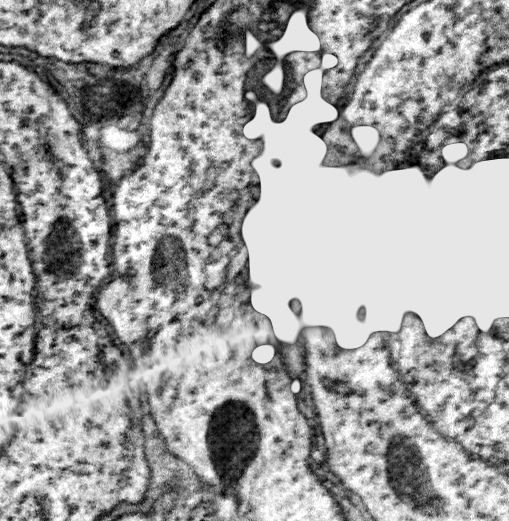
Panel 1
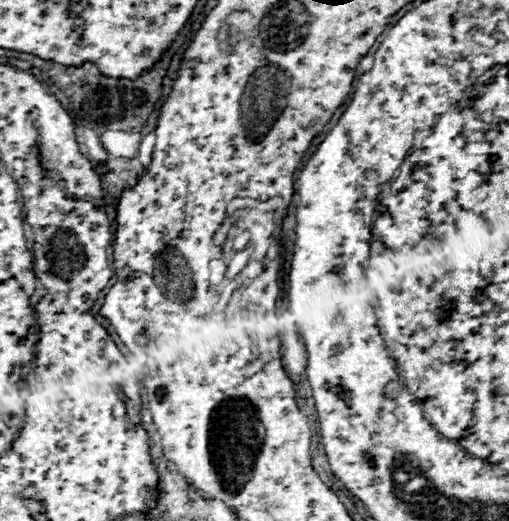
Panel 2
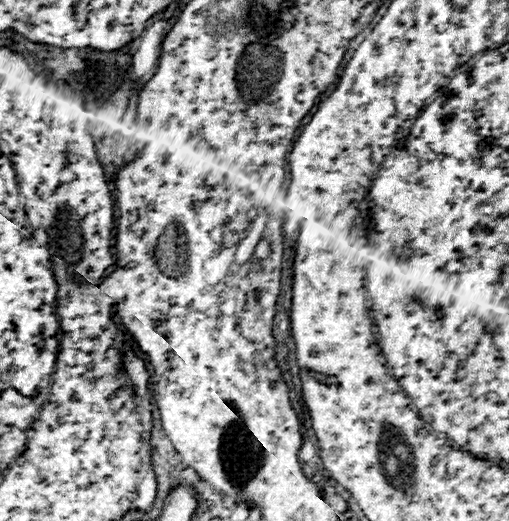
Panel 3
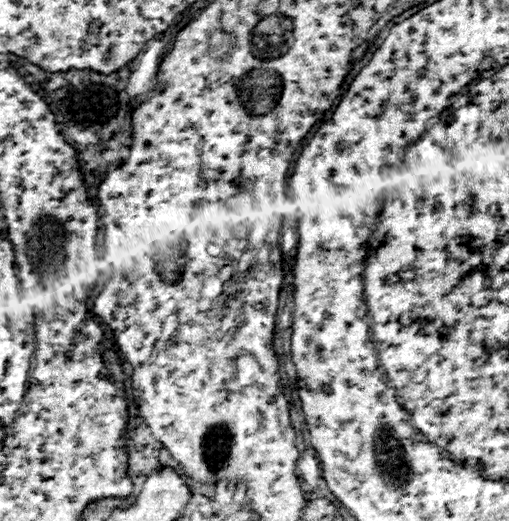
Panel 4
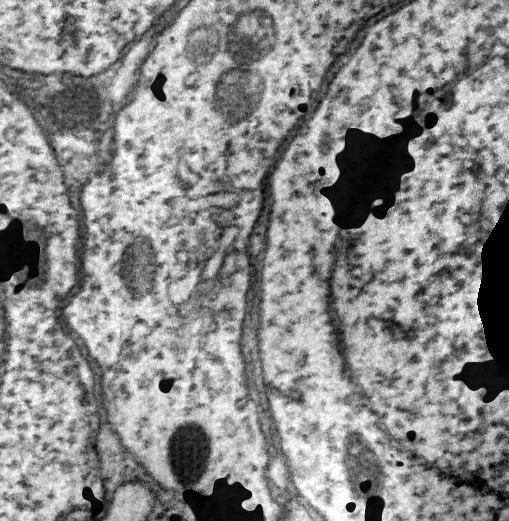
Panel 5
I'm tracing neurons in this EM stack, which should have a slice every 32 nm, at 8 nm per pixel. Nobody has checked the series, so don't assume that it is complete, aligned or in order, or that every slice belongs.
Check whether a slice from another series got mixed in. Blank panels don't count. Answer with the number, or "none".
none

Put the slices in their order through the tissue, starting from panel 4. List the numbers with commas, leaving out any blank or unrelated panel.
4, 5, 3, 1, 2

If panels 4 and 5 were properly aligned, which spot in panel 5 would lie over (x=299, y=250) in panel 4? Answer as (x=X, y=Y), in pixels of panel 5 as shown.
(x=267, y=254)

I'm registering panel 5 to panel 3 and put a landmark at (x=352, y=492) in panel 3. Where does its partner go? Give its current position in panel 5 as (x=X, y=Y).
(x=320, y=511)

